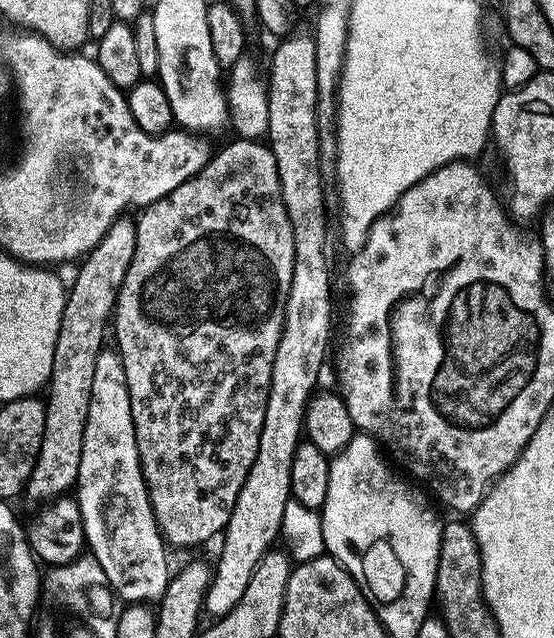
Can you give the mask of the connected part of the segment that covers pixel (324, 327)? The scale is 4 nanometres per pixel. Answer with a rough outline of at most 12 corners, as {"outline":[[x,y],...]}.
{"outline":[[316,42],[272,52],[266,143],[294,274],[254,466],[203,611],[225,616],[277,543],[332,340]]}

